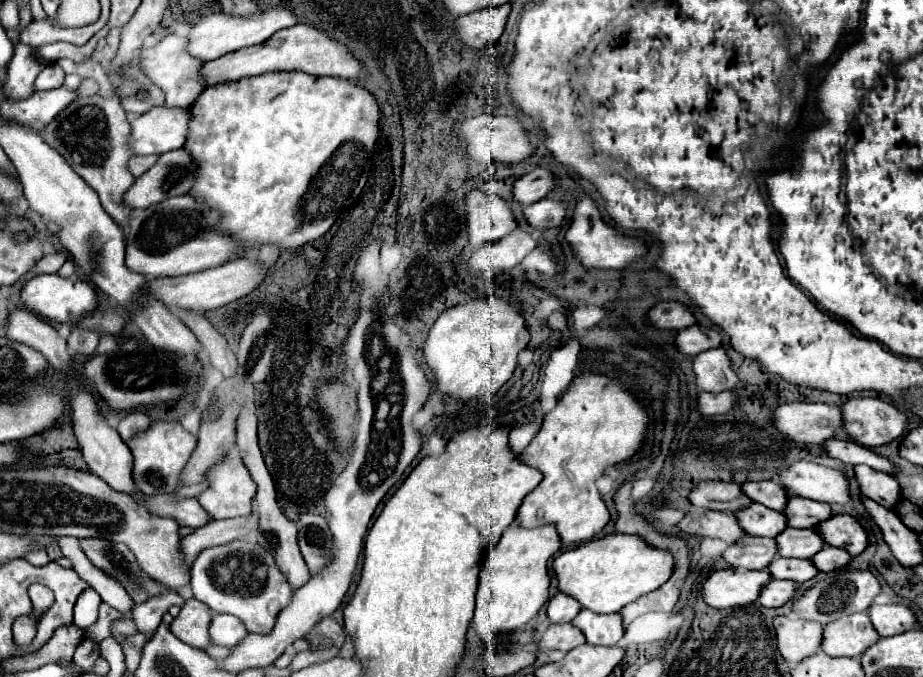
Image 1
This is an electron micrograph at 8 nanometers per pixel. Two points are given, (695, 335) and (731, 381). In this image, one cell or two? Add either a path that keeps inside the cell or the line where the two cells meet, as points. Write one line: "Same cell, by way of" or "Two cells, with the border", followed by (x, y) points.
Two cells, with the border (692, 358), (696, 357), (698, 354), (701, 354), (702, 352), (705, 352), (706, 350), (722, 347)

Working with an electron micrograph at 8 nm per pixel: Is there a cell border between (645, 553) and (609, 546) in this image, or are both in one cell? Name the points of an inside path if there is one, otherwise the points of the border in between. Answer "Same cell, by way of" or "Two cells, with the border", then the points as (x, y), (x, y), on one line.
Same cell, by way of (627, 546)

